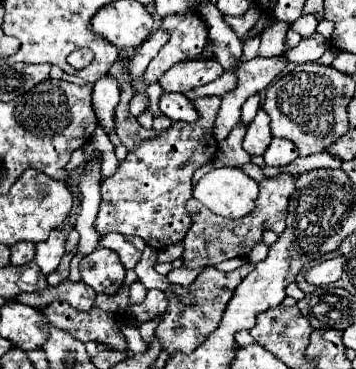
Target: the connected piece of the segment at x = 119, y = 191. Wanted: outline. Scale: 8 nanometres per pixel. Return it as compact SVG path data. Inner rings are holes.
M210 95L195 99L199 119L195 123L173 123L155 139L143 141L133 149L119 165L117 173L101 183L101 207L95 221L99 233L117 231L125 237L139 235L145 243L161 251L179 243L191 227L191 217L185 211L185 203L191 199L193 173L209 163L217 151L217 139L213 137L213 123L219 111L221 99Z

